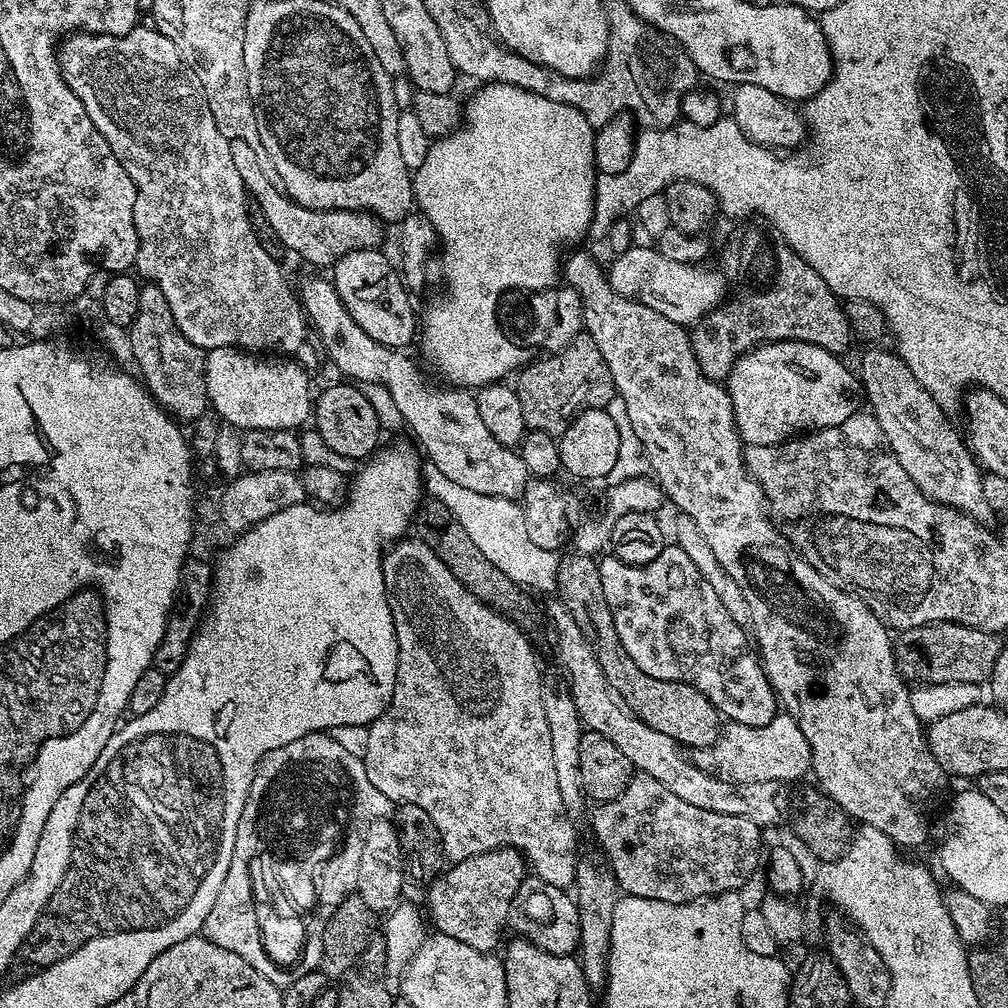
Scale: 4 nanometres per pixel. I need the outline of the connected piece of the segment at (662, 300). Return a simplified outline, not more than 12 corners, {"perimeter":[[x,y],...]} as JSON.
{"perimeter":[[628,248],[612,289],[695,325],[725,303],[723,271]]}

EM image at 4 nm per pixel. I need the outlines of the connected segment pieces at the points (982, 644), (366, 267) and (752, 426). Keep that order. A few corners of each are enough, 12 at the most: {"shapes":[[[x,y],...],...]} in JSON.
{"shapes":[[[954,622],[903,629],[896,669],[920,684],[992,679],[1001,637]],[[380,248],[331,265],[350,318],[374,342],[417,339],[409,289]],[[765,342],[726,387],[741,441],[846,422],[858,380],[837,353]]]}

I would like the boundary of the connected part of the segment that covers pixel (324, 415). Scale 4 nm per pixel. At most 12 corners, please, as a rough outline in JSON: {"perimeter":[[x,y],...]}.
{"perimeter":[[332,384],[314,400],[320,440],[363,462],[381,447],[363,387]]}

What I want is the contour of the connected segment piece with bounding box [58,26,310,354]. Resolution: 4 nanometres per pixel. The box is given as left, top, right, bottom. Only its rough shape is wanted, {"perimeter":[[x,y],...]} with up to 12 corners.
{"perimeter":[[155,27],[59,41],[194,346],[296,354],[196,77]]}

